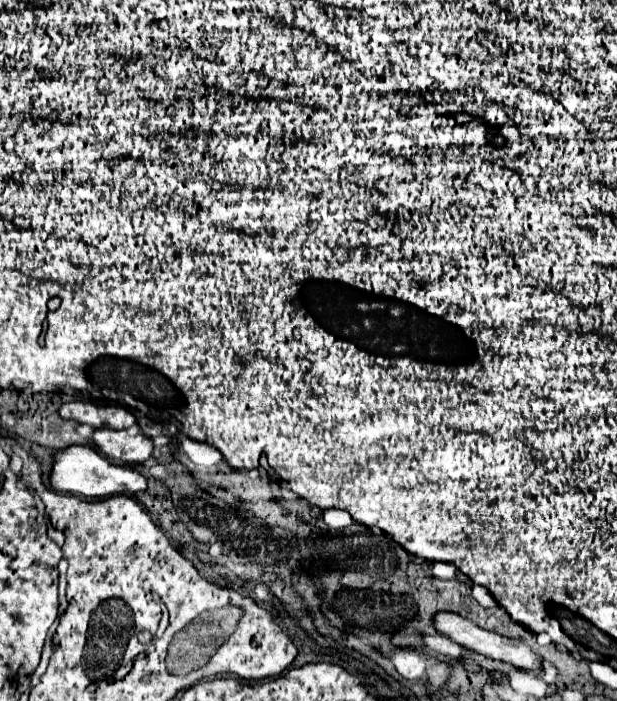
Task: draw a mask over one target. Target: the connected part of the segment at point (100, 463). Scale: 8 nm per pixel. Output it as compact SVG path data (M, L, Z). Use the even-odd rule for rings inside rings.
M71 445L53 455L53 471L49 475L51 489L59 493L73 493L83 497L111 497L111 495L133 495L147 489L147 479L137 471L109 463L89 445Z

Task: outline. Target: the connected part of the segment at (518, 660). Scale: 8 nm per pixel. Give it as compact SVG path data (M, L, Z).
M439 611L433 615L433 625L437 629L439 635L443 637L449 637L451 641L455 641L457 645L473 651L473 653L481 653L489 659L497 659L497 661L505 661L505 663L511 663L519 669L529 669L529 671L539 671L541 667L541 657L535 655L527 645L519 643L517 639L509 639L509 637L503 637L499 633L491 633L491 631L485 631L481 627L477 627L473 621L469 619L463 619L461 615L457 613L449 613L449 611Z

